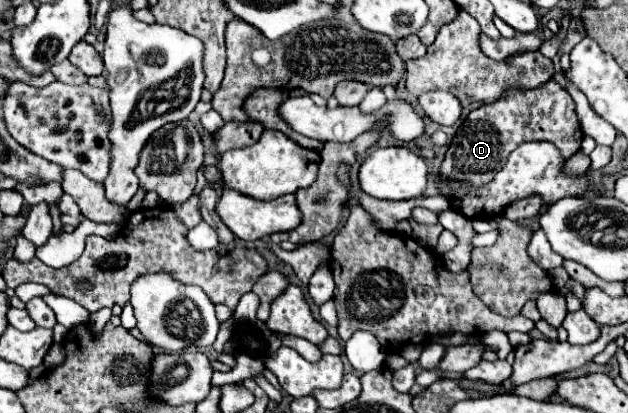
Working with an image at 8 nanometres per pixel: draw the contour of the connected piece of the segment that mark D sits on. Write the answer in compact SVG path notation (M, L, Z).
M554 80L536 90L510 90L506 98L472 110L452 138L440 172L454 180L486 184L486 180L492 180L494 174L502 170L510 152L530 140L552 142L564 158L570 158L576 150L580 150L582 128L574 112L574 100L570 100L570 94L558 88Z

